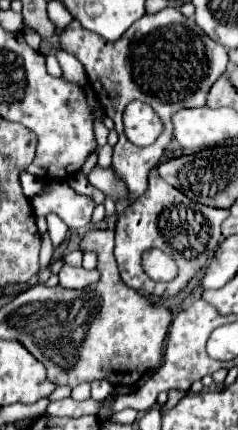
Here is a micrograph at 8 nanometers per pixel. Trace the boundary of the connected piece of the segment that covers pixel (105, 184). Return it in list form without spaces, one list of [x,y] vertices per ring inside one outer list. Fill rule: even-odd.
[[[95,165],[89,173],[89,183],[93,187],[101,189],[113,201],[117,201],[121,195],[127,197],[127,189],[123,189],[123,185],[119,185],[119,177],[115,177],[115,173],[111,173],[111,167]]]

